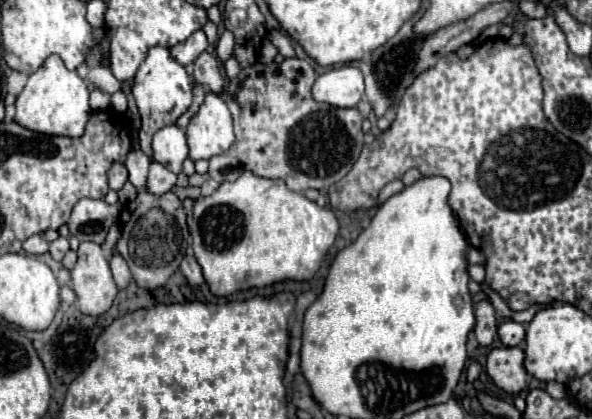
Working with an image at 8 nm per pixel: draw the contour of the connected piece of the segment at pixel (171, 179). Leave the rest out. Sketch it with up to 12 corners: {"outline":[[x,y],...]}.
{"outline":[[158,162],[150,164],[146,192],[164,194],[176,176]]}

